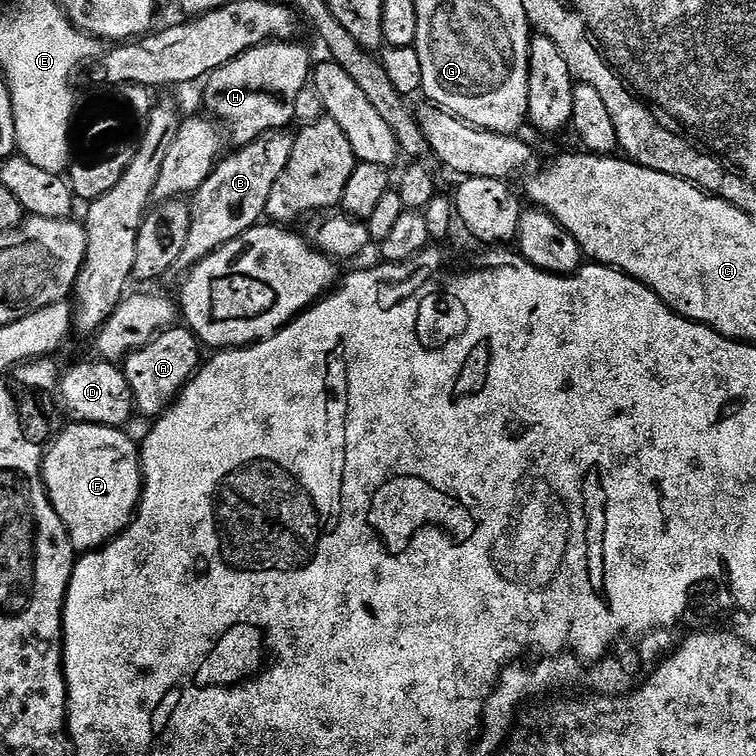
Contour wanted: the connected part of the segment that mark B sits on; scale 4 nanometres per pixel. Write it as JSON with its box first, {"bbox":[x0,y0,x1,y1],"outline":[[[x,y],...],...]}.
{"bbox":[174,130,293,273],"outline":[[[288,130],[266,132],[254,142],[232,150],[236,152],[230,153],[228,157],[225,155],[217,163],[206,182],[202,182],[202,186],[191,197],[190,234],[174,265],[177,273],[187,273],[188,269],[202,262],[202,258],[216,252],[223,244],[238,238],[246,230],[257,227],[265,219],[270,190],[274,182],[278,182],[278,174],[286,170],[286,162],[290,162],[293,139],[293,133]]]}

